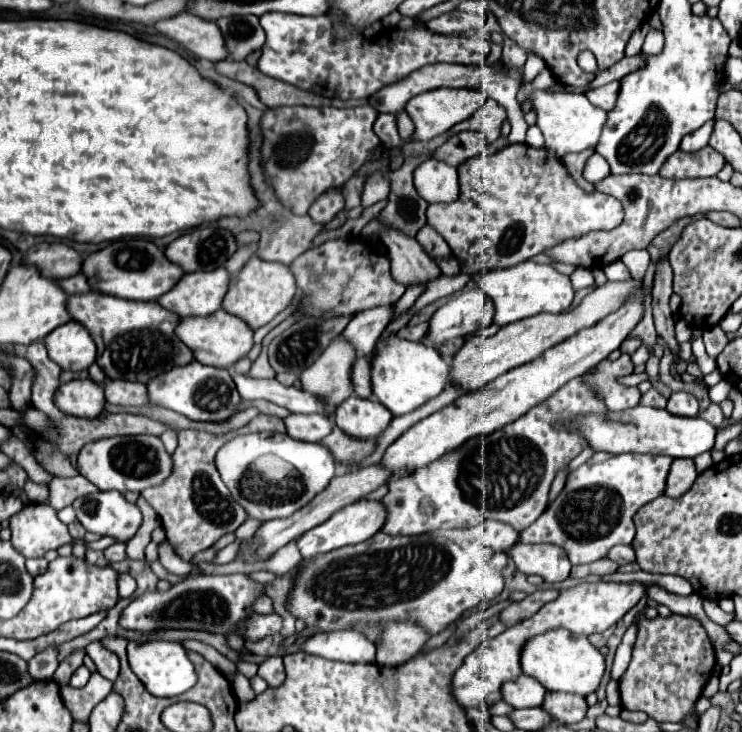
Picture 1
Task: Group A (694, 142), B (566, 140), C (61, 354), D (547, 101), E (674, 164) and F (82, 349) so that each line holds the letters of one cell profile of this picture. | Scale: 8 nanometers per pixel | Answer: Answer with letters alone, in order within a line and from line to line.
A
B D
C F
E

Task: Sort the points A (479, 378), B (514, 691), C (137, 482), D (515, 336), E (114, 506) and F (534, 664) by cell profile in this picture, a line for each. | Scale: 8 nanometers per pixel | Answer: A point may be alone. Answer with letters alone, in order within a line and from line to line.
A D
B
C
E
F

